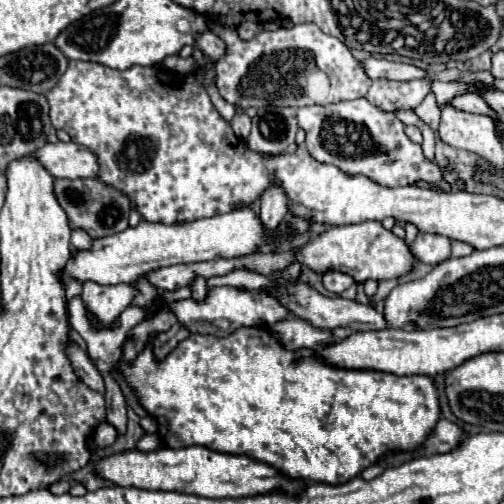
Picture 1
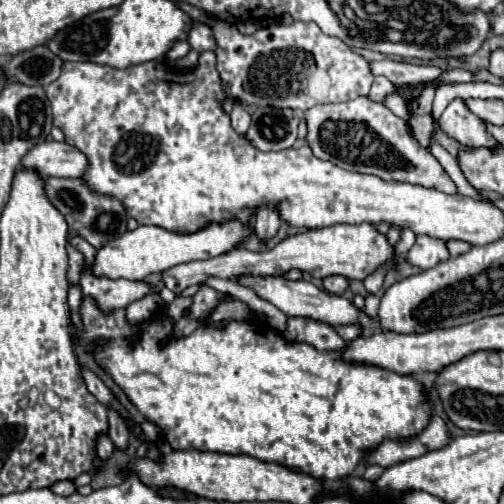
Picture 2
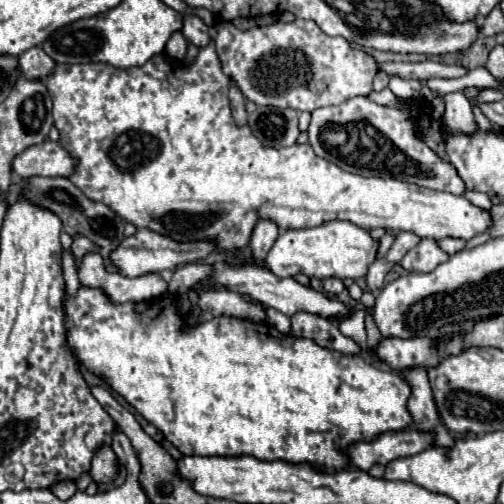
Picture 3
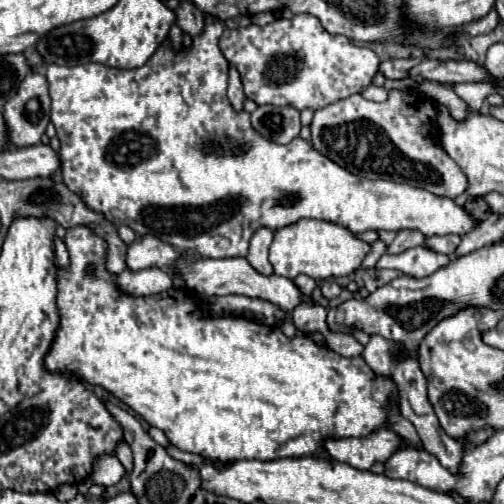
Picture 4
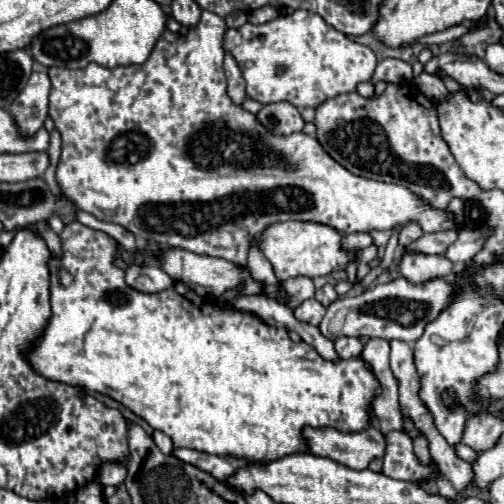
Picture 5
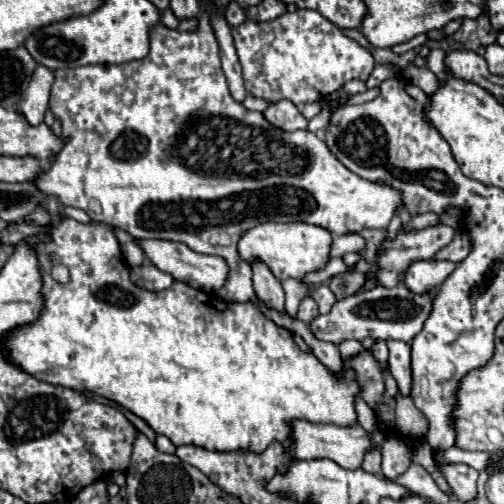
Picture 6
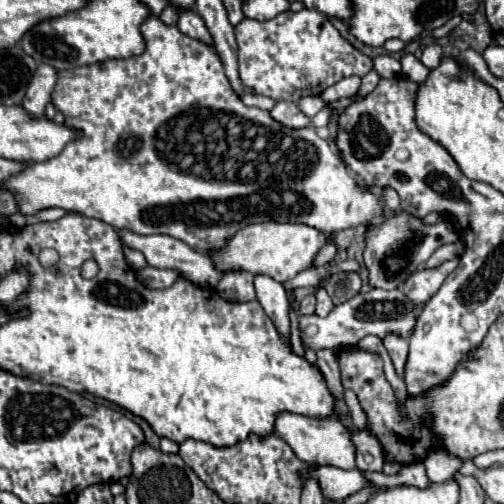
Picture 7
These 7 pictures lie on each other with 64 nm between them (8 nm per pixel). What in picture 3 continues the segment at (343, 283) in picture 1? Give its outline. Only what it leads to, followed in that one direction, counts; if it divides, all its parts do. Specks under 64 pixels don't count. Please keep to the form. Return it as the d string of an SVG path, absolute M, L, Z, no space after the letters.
M326 278L322 280L322 284L324 284L324 292L334 294L334 296L338 296L344 290L344 282L340 278Z

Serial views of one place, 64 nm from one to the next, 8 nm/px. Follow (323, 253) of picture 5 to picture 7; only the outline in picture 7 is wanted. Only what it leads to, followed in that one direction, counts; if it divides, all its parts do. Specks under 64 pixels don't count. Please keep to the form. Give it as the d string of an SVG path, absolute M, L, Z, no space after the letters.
M267 220L258 224L250 224L228 240L222 252L222 270L242 270L252 274L268 274L276 282L288 282L298 272L312 266L316 254L322 246L326 246L328 238L324 232L310 228L306 224Z

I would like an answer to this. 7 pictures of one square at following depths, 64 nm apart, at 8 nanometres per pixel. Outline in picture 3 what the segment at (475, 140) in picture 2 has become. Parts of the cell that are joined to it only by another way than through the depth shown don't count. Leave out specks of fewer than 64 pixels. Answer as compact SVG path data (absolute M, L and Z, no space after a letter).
M462 92L444 94L444 100L446 100L446 112L442 120L450 132L464 132L466 136L478 132L478 122L474 118L472 104Z

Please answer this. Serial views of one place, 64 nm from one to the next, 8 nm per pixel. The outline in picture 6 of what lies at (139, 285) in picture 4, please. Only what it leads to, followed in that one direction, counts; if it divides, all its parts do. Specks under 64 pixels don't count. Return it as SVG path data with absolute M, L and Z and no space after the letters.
M134 266L130 268L130 280L140 286L140 288L146 288L146 290L164 290L164 288L170 288L174 278L162 270L158 270L156 266Z

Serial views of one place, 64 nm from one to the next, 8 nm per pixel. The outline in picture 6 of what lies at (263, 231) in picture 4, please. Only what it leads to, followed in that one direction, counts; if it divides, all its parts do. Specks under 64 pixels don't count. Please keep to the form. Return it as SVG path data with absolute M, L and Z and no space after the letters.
M260 260L252 264L252 282L256 296L266 306L276 308L280 312L284 310L284 290L280 286L280 280L276 280L276 276L272 276L272 272L268 272L268 266L260 264Z

